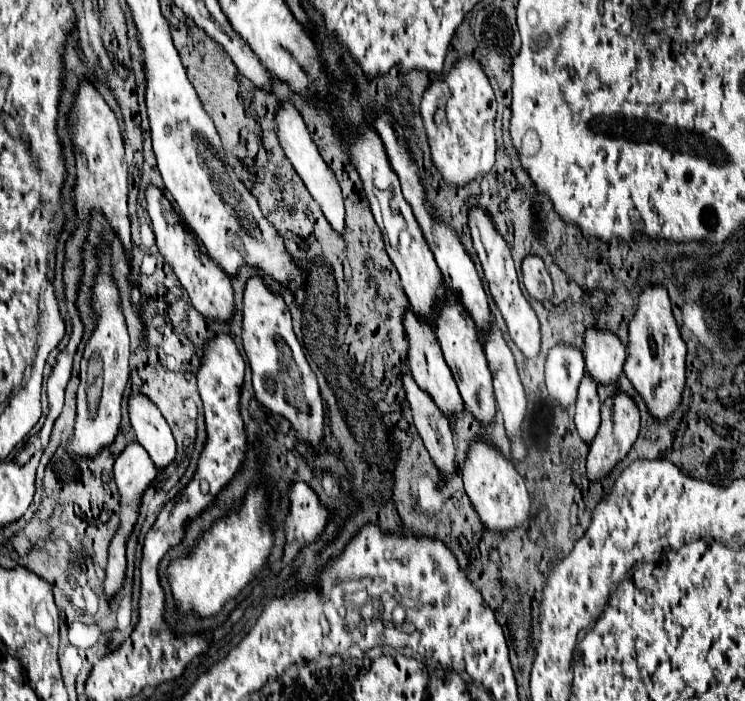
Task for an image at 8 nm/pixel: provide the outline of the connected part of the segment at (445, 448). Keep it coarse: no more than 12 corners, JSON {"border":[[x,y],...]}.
{"border":[[408,371],[400,373],[414,425],[436,467],[450,477],[448,419]]}

